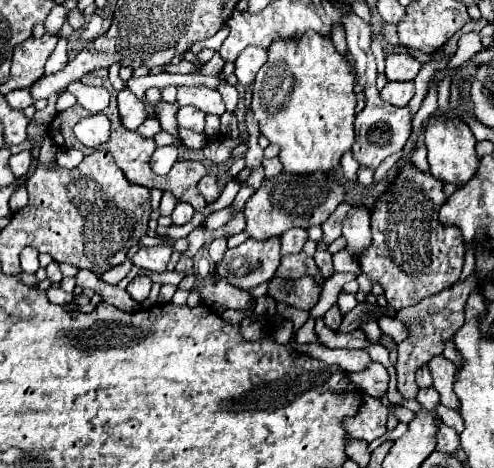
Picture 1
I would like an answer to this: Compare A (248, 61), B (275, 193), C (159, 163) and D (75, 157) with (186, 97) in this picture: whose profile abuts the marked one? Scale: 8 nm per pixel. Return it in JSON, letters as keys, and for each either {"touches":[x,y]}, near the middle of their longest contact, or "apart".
{"A":"apart","B":"apart","C":"apart","D":"apart"}

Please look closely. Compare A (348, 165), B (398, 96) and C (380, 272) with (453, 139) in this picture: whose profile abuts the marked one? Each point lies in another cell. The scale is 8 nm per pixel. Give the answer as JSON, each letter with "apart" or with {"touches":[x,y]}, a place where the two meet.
{"A":"apart","B":"apart","C":{"touches":[435,178]}}

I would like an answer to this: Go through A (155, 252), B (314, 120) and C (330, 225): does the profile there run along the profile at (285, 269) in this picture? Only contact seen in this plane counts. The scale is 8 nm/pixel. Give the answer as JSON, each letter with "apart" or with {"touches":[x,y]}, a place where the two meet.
{"A":"apart","B":"apart","C":"apart"}

